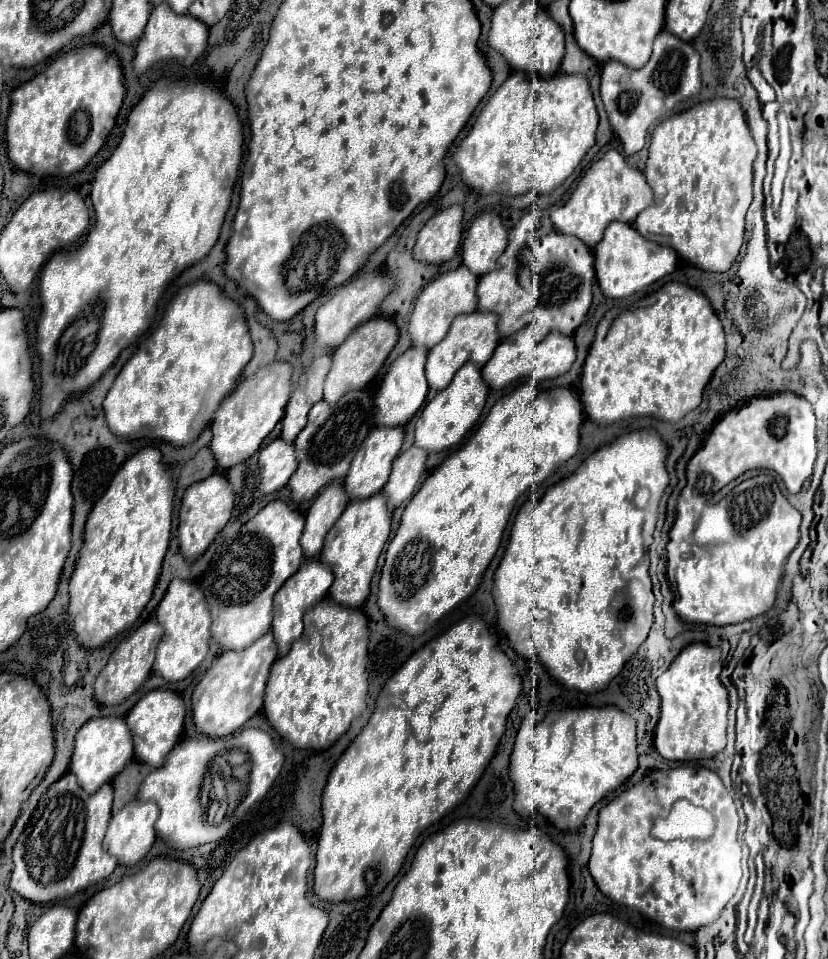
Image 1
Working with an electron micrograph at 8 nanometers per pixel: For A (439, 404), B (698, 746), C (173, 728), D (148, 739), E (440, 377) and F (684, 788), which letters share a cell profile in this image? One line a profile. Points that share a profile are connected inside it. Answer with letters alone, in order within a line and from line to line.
A
B
C D
E
F

